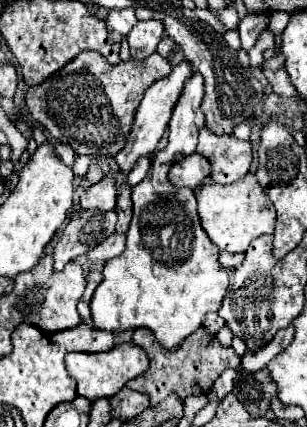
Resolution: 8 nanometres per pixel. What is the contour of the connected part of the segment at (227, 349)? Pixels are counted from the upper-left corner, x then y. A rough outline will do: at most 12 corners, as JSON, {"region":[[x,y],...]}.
{"region":[[147,328],[133,342],[147,350],[145,374],[127,388],[151,406],[171,394],[207,394],[241,358],[217,336],[197,328],[163,350]]}

